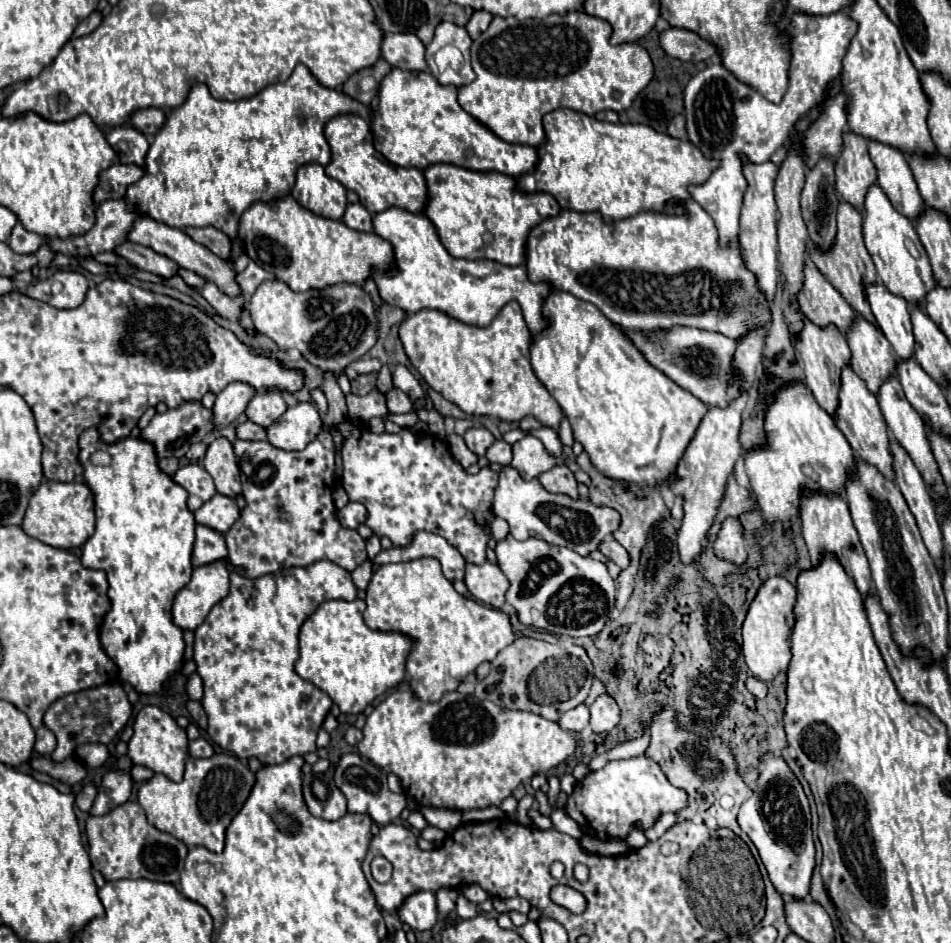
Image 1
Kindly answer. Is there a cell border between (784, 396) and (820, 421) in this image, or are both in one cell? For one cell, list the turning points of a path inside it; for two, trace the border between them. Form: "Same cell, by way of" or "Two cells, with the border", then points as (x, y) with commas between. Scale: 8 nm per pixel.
Same cell, by way of (803, 414)

